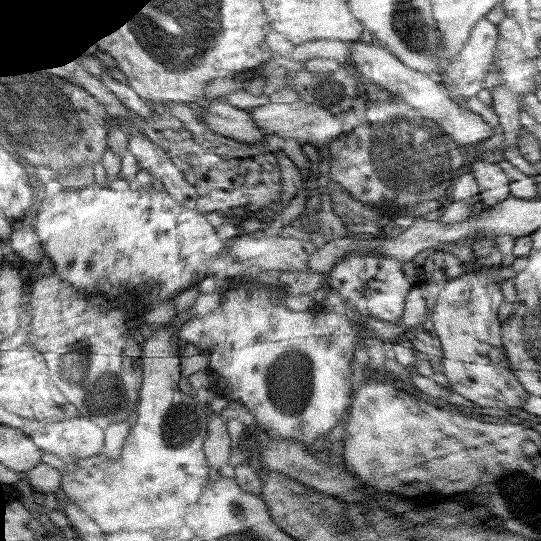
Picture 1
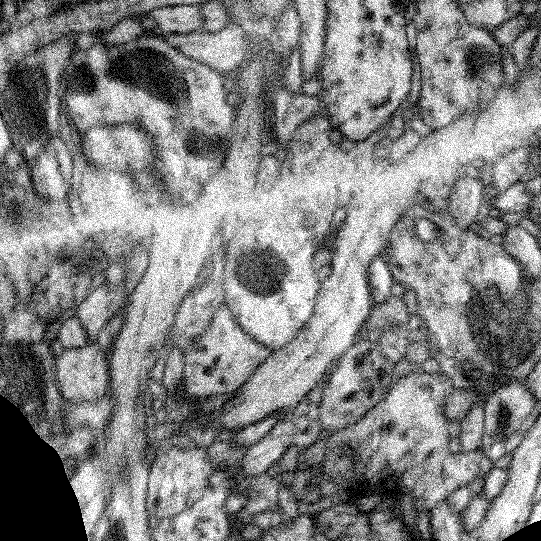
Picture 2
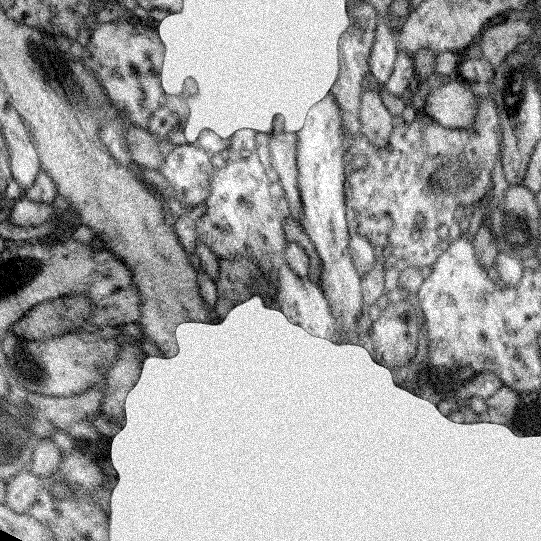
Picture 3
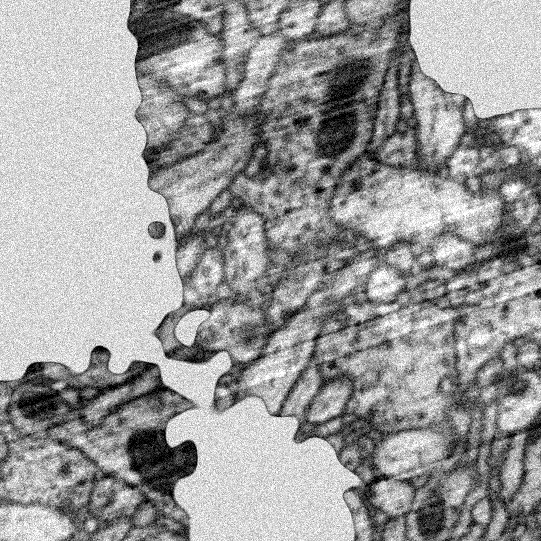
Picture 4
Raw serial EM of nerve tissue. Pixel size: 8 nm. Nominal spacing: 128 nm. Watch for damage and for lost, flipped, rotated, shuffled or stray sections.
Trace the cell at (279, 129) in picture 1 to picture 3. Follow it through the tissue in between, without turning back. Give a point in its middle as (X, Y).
(453, 102)

